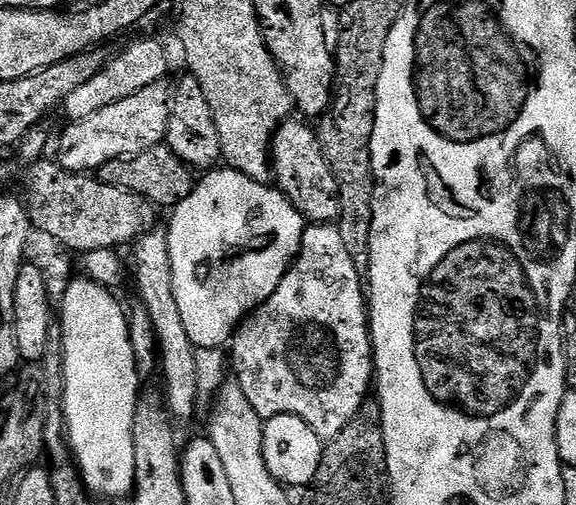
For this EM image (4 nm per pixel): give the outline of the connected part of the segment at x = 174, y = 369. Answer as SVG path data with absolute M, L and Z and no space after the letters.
M154 227L147 231L133 242L131 252L137 260L137 291L141 295L139 305L147 311L147 315L151 315L151 327L155 327L159 377L165 380L165 404L169 406L169 415L174 422L189 421L196 415L197 400L202 400L203 394L199 391L198 371L195 367L197 349L191 343L191 335L187 335L183 315L179 315L179 303L175 303L168 228Z

